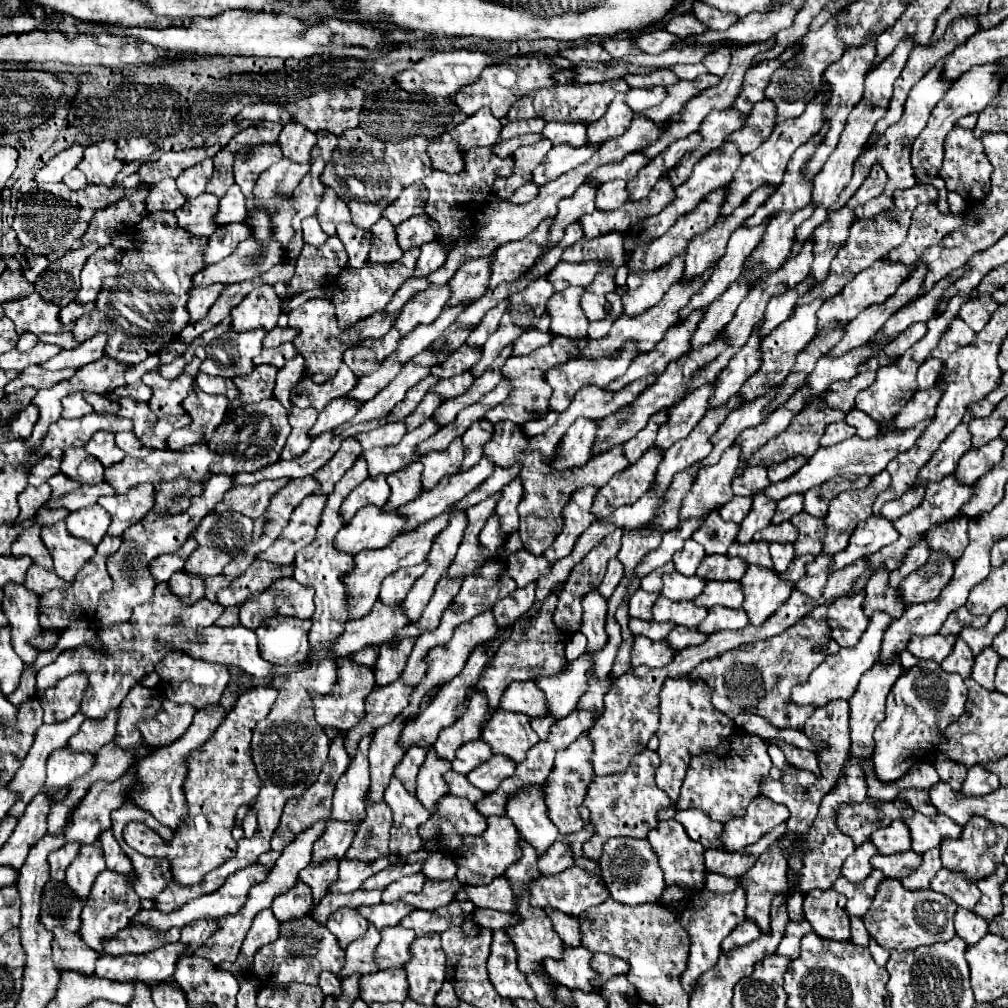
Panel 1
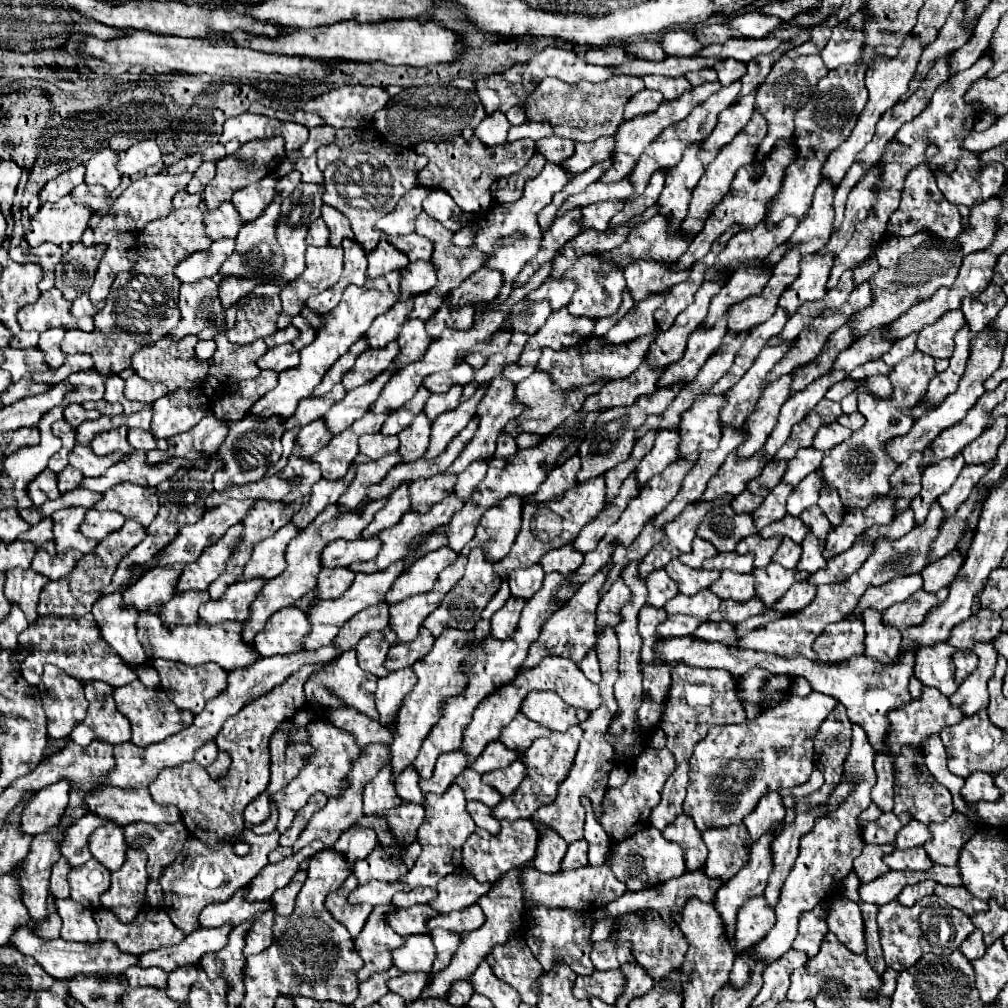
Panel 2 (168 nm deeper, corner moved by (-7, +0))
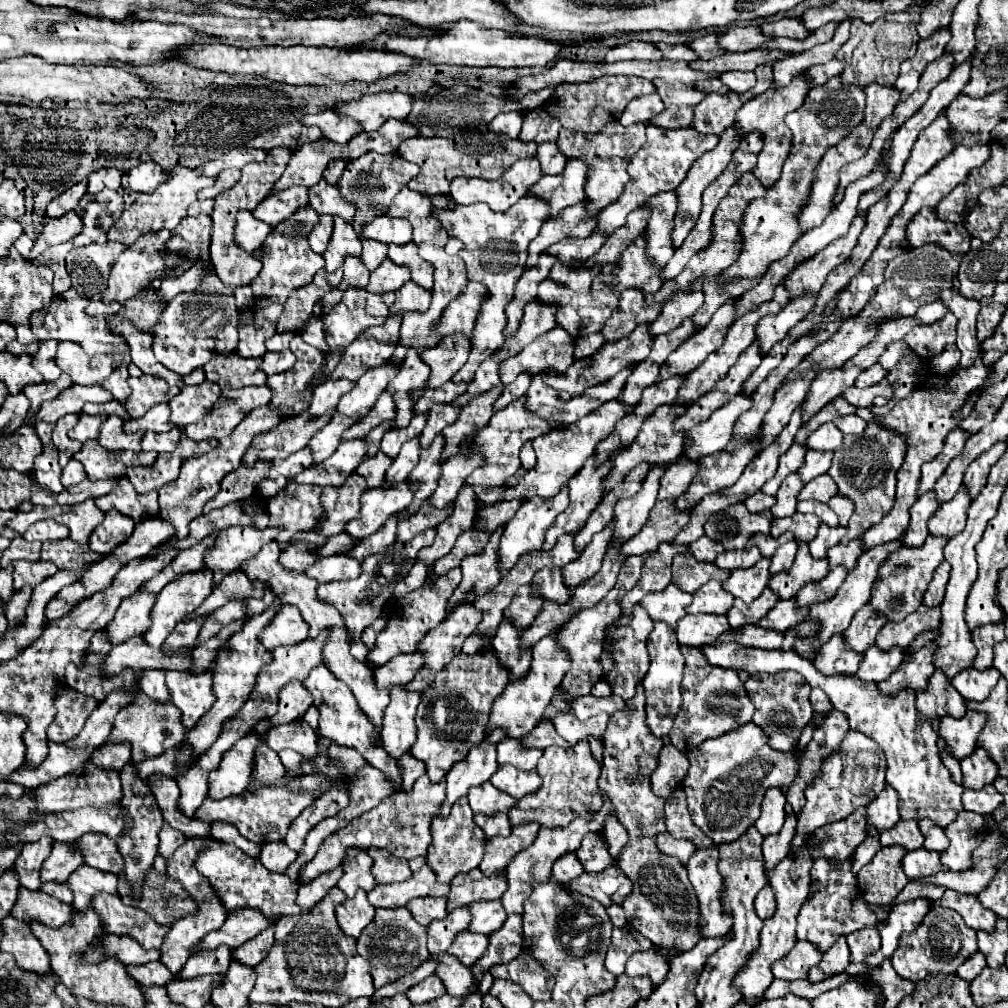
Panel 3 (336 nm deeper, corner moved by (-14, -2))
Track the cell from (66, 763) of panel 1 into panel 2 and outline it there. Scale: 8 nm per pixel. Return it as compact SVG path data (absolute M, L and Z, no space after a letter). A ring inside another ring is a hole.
M57 781L55 785L47 785L47 789L35 793L31 803L23 811L23 831L37 835L57 825L69 801L67 793L67 781Z

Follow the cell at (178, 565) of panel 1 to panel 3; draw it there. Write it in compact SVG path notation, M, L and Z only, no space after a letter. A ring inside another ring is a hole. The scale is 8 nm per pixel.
M142 591L124 599L106 629L110 631L110 643L118 645L134 635L144 633L150 627L150 611L154 607L154 599L156 597L152 593Z

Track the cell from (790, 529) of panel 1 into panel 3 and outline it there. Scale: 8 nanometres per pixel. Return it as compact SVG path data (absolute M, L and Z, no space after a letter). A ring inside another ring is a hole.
M794 513L790 517L782 517L782 519L774 519L772 527L778 531L792 531L796 541L810 541L814 539L818 527L820 527L820 519L816 515L810 513Z

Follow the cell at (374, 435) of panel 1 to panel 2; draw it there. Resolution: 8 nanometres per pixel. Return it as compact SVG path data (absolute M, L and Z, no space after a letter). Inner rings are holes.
M381 433L375 435L361 435L359 437L359 453L365 453L371 459L379 459L379 455L387 451L399 449L399 437L383 437Z

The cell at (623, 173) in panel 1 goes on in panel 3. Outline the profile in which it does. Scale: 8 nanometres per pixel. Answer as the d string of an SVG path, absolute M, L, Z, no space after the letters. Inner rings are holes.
M576 203L568 209L562 211L562 215L558 219L546 221L542 225L542 231L532 239L530 247L528 247L528 261L526 261L526 269L534 267L534 263L538 261L538 255L558 243L558 239L586 239L586 235L590 235L596 229L596 217L586 217L586 203Z

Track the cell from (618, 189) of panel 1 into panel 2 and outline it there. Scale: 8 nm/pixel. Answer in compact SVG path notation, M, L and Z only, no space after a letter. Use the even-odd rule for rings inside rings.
M603 201L599 205L587 205L583 207L583 229L595 227L597 231L605 231L611 223L611 217L623 209L625 201Z

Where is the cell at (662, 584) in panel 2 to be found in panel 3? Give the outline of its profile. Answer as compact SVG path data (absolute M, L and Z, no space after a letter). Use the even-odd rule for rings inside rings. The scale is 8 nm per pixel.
M668 585L664 591L654 591L646 595L642 599L642 607L646 609L652 621L664 621L670 623L670 627L676 627L676 621L686 615L690 599L690 593L684 593L676 585Z

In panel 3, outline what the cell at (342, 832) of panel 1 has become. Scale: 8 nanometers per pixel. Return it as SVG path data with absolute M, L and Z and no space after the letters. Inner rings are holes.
M334 887L320 903L312 907L310 913L282 917L276 923L276 943L270 949L268 957L254 967L256 983L248 997L252 1003L304 1001L330 1007L332 999L338 1005L344 1005L356 997L374 995L376 989L370 977L370 963L356 953L356 941L352 937L346 937L336 923L334 909L344 901L346 895Z

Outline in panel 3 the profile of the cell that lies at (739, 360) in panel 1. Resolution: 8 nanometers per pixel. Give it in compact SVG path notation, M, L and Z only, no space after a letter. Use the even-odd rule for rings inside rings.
M680 459L680 463L674 463L662 475L658 499L678 499L686 491L686 487L690 485L690 479L696 475L696 471L698 471L696 461Z

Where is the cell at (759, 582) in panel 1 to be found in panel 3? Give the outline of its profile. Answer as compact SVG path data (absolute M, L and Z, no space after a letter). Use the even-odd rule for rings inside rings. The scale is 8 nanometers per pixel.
M798 543L794 565L770 577L770 589L780 599L792 599L806 583L814 583L828 575L828 559L814 559L808 551L808 543Z

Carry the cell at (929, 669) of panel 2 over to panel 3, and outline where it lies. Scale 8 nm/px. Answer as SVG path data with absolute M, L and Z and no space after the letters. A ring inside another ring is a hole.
M938 669L930 677L928 689L916 695L916 707L918 711L922 711L922 719L930 719L930 723L934 719L942 719L944 715L950 715L954 719L966 715L962 695L958 695L958 691L954 691L954 687L946 683L946 677Z

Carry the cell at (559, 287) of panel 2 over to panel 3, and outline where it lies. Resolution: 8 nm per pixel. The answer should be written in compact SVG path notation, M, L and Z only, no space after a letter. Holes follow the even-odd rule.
M538 301L528 303L526 309L524 309L524 317L520 321L520 327L518 327L516 335L506 339L508 355L518 353L522 347L532 343L542 333L554 329L554 325L556 325L554 313L556 313L556 305L542 305Z

